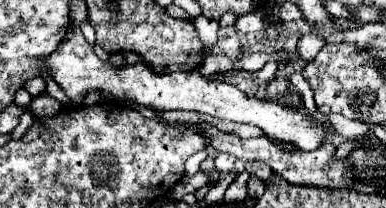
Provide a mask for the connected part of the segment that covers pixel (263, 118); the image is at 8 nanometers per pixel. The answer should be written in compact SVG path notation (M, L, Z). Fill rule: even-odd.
M73 26L71 32L67 32L63 42L59 44L59 48L51 56L45 58L41 72L45 70L53 72L55 82L63 88L63 92L73 104L83 104L83 98L89 92L97 90L97 92L107 92L119 100L137 102L151 110L197 110L197 112L211 114L217 118L227 118L231 122L255 124L267 136L277 138L281 142L291 142L299 150L315 150L323 140L323 126L317 120L277 102L249 98L233 84L227 84L221 80L209 82L197 70L173 72L173 74L161 76L161 74L151 72L151 68L147 68L147 64L143 62L123 64L123 66L113 66L109 62L103 62L95 56L93 48L85 42L79 26Z

